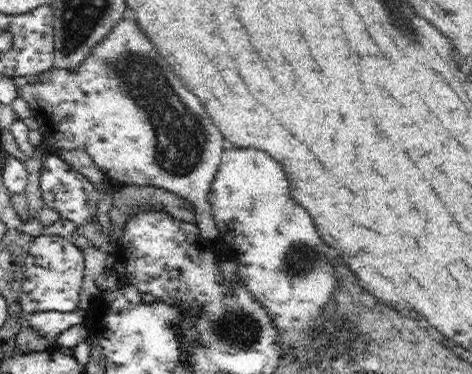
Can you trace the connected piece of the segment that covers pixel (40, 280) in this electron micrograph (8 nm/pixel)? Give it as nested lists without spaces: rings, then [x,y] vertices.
[[[41,235],[33,238],[25,260],[24,280],[19,297],[24,314],[39,312],[72,312],[80,303],[84,279],[84,255],[70,237]]]

